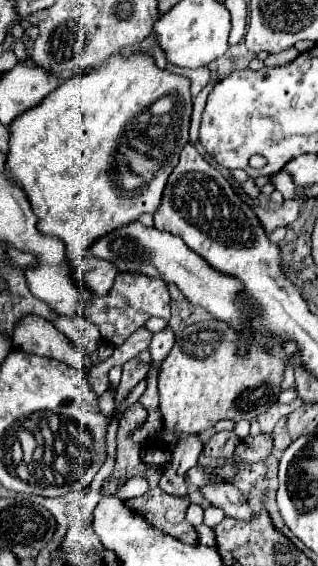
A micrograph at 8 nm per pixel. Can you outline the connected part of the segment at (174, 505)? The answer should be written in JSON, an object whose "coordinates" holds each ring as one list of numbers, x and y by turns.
{"coordinates":[[149,489,143,497,129,499,129,507,143,513,153,525,157,525,167,535,183,543,197,543,197,533,193,525,185,519,189,497,175,497,161,489]]}

